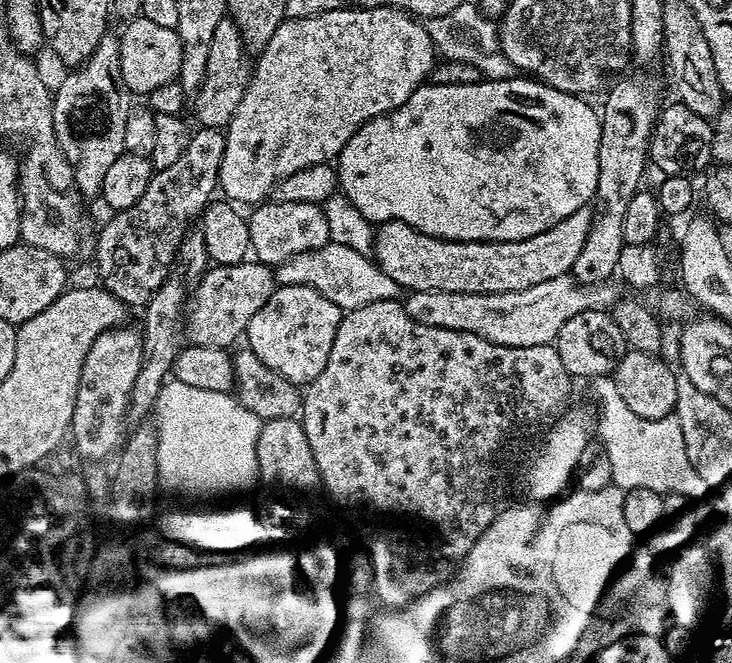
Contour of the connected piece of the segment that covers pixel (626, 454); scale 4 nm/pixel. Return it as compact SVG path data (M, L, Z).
M609 375L593 377L590 384L598 398L596 432L599 432L601 445L610 458L612 481L618 488L650 489L660 495L680 493L692 500L703 499L709 493L708 483L690 462L682 426L674 414L662 419L646 419L635 414L623 401Z

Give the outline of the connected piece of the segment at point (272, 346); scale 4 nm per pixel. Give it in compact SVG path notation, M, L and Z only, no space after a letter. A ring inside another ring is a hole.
M279 285L270 294L266 306L250 318L246 344L270 370L278 370L292 384L306 386L322 374L322 366L330 358L330 346L334 346L341 315L338 305L310 285Z

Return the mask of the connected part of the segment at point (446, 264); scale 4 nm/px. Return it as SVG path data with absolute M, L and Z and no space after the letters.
M591 207L579 208L570 218L562 218L550 230L534 234L525 240L498 242L497 240L443 240L441 236L428 236L406 222L391 220L379 225L374 232L374 261L390 276L402 290L421 292L457 292L458 294L504 294L514 290L526 290L526 286L538 286L549 278L567 276L574 266L574 258L586 243L586 236L592 229L594 212Z

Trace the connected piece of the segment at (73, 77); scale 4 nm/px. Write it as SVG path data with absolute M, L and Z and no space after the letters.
M105 34L90 58L69 72L72 73L54 88L54 134L62 154L66 154L73 168L74 182L81 197L96 198L102 190L102 178L106 178L110 166L124 153L127 145L124 143L128 140L128 111L132 108L133 97L126 82L122 82L119 39Z

